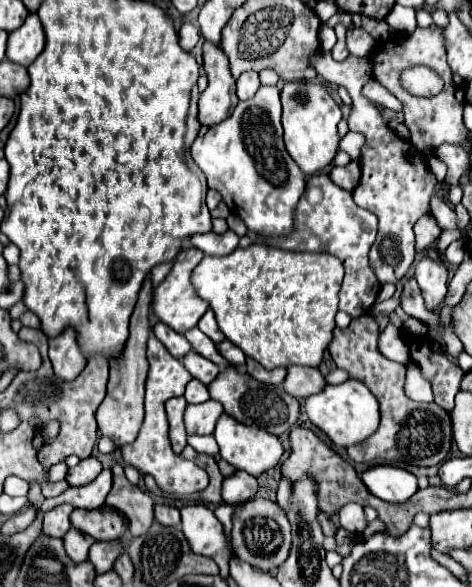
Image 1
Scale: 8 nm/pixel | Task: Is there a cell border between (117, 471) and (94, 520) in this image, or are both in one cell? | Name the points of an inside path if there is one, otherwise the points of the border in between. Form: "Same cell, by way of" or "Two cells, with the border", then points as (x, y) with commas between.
Two cells, with the border (105, 504), (117, 509), (126, 516), (129, 525), (128, 535)

